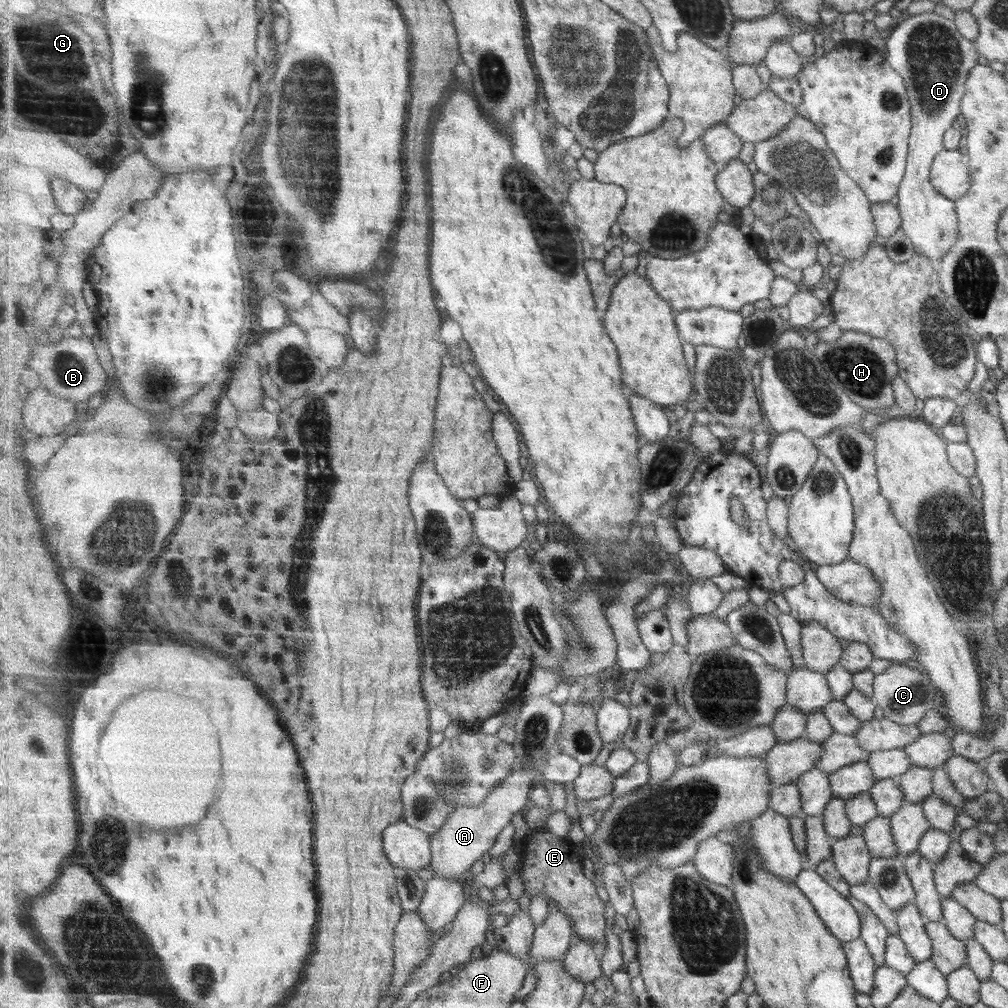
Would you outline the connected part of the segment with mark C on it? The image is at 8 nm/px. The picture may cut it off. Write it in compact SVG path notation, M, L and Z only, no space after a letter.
M891 662L885 671L873 675L869 700L882 710L887 720L897 724L915 725L921 720L926 710L937 706L938 698L938 690L931 684L927 675L906 665Z

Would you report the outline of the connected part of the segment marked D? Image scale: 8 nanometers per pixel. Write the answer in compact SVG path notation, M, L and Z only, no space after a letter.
M923 12L915 16L902 16L894 22L885 38L885 60L901 76L906 99L910 108L910 133L908 152L902 179L897 187L897 210L900 214L900 227L911 241L914 252L929 259L937 270L940 258L955 244L958 237L954 202L940 195L929 182L929 171L933 158L943 149L943 133L959 118L960 100L963 96L965 79L969 70L977 64L978 52L972 41L963 38L952 20L937 16L934 12Z

